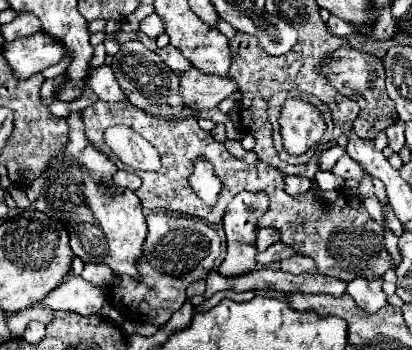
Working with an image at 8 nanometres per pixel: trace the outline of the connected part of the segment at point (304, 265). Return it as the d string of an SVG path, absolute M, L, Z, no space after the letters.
M292 256L280 262L280 270L284 272L292 272L292 274L302 274L302 272L316 272L316 264L314 260L310 260L308 256Z

